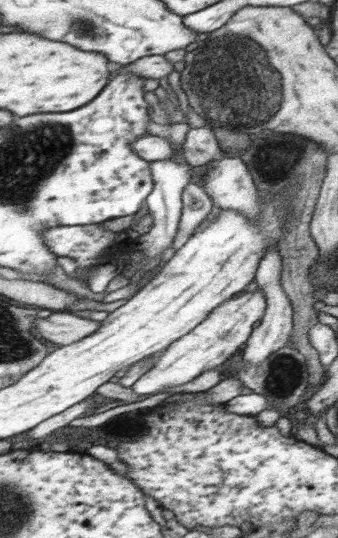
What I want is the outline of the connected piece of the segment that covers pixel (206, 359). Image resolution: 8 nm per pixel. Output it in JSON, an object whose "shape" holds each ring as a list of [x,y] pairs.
{"shape":[[[261,287],[257,291],[243,291],[227,299],[207,316],[191,332],[183,335],[175,342],[171,343],[161,357],[155,361],[153,368],[139,377],[133,386],[130,386],[138,395],[157,394],[167,390],[169,386],[181,386],[190,380],[203,374],[205,370],[211,370],[225,360],[229,360],[234,352],[245,344],[253,330],[253,324],[262,320],[266,310],[265,293]]]}

